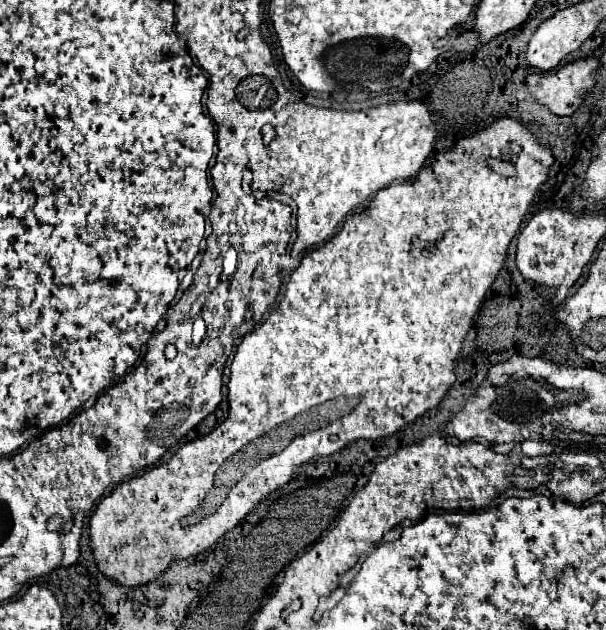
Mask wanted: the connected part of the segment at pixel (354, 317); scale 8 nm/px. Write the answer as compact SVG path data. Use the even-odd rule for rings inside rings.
M499 118L493 122L489 128L483 132L459 140L450 150L444 150L437 153L431 166L423 168L423 172L417 174L417 178L407 180L403 184L391 184L389 188L383 188L379 196L371 202L369 210L363 214L355 214L347 218L343 230L333 236L327 244L315 248L315 256L303 256L299 268L291 274L291 280L285 286L283 300L279 302L279 308L269 312L269 318L257 326L253 332L243 336L243 340L237 346L237 354L231 362L231 376L229 376L229 416L227 420L215 428L209 436L197 438L193 442L187 442L181 446L165 464L155 466L153 470L145 472L143 476L135 476L123 484L119 484L107 498L103 498L91 516L89 530L91 530L91 548L95 554L95 562L103 574L107 574L113 580L119 580L119 584L125 586L137 586L155 580L171 560L183 560L189 556L195 556L203 552L205 548L213 546L225 532L233 530L265 496L271 492L283 488L289 484L293 478L297 478L297 472L303 464L311 462L313 458L319 456L331 456L333 452L339 452L345 448L349 442L355 440L375 440L381 436L389 436L407 424L415 422L425 410L435 408L449 386L455 382L453 366L461 350L463 336L467 328L471 326L471 318L475 316L485 300L485 296L491 285L496 279L497 272L503 266L503 260L507 256L507 246L513 240L513 236L519 230L521 218L527 212L529 204L532 204L533 198L539 186L547 179L549 166L553 162L553 156L547 148L541 148L538 140L521 123L512 118ZM516 143L521 147L521 152L517 156L511 156L515 166L527 166L527 168L517 168L517 176L503 176L497 174L488 164L489 158L509 158L505 156L506 147ZM433 240L437 242L437 252L429 252L427 242Z

